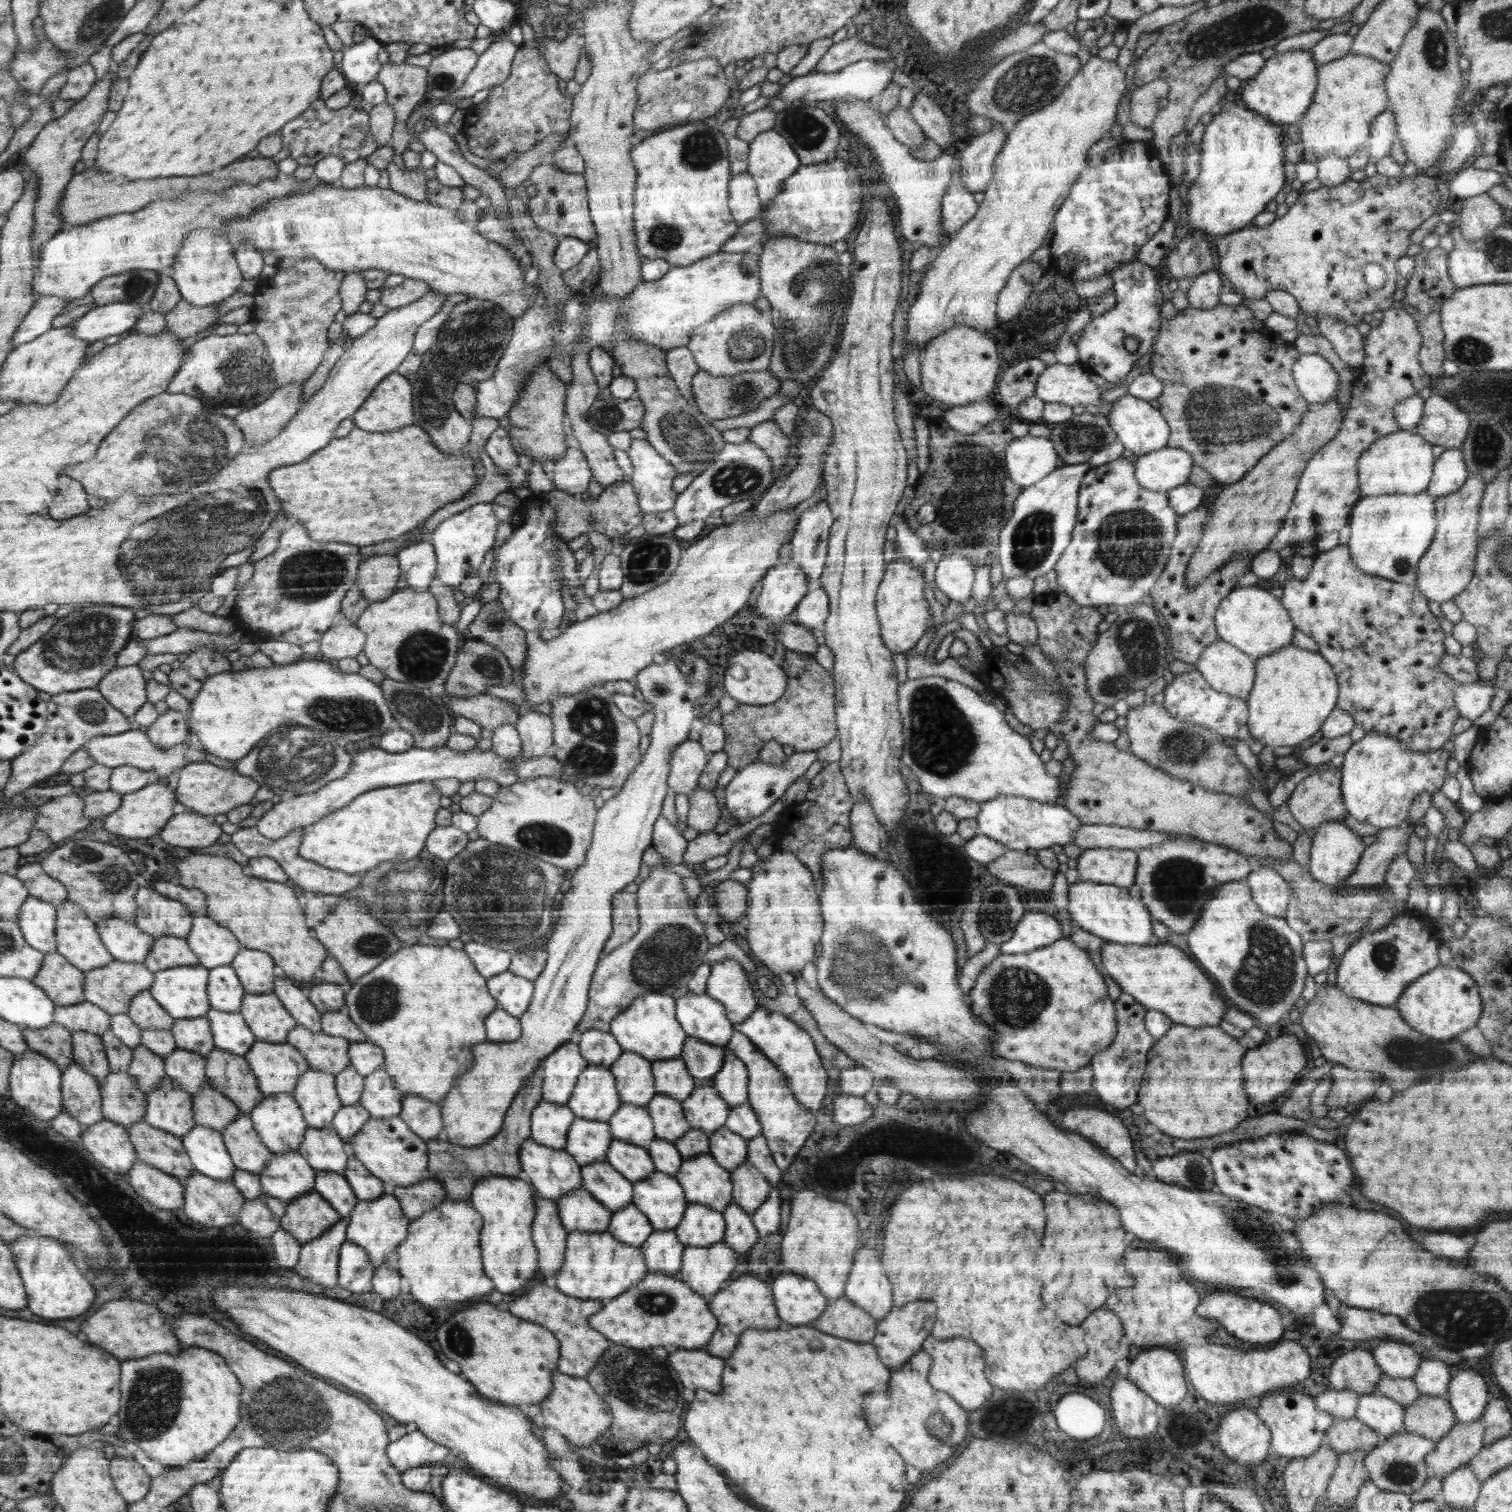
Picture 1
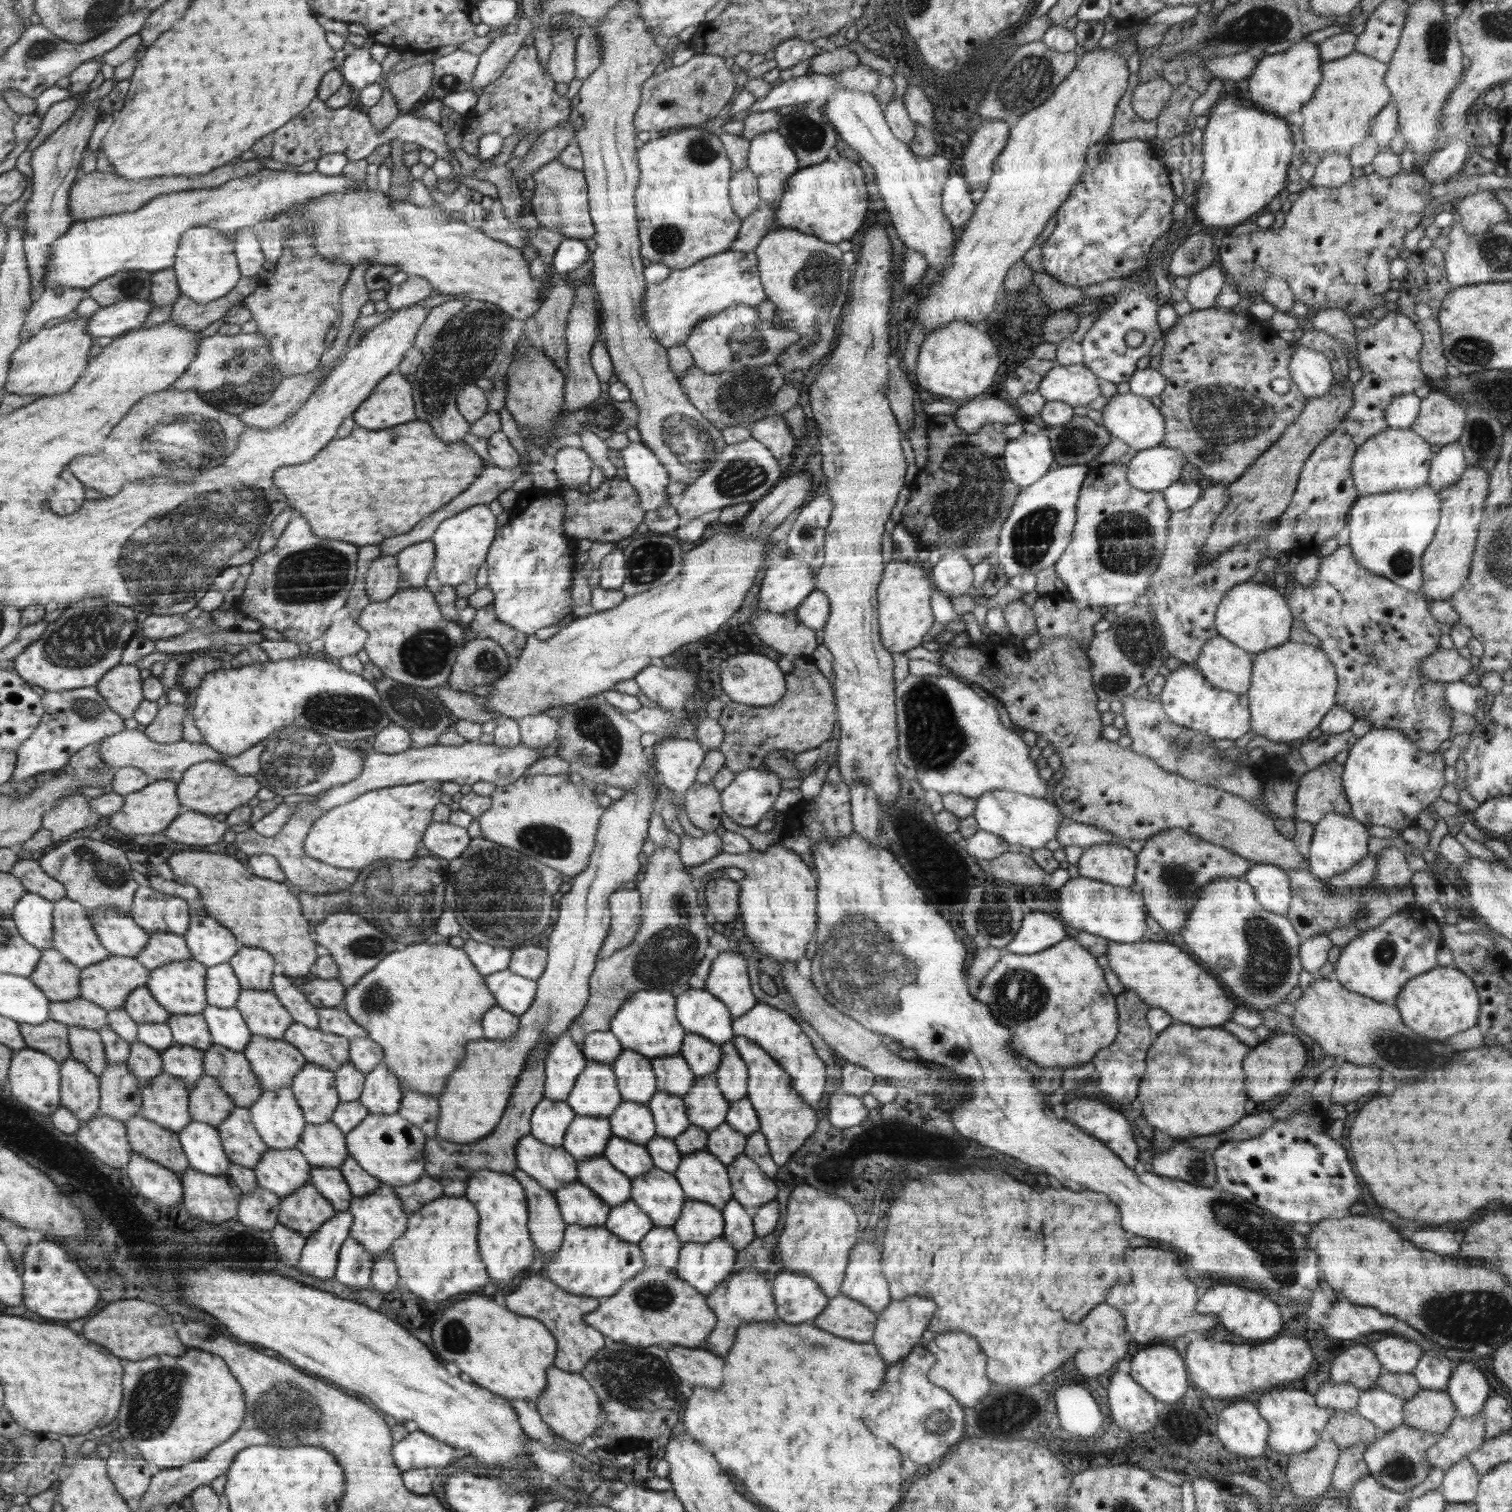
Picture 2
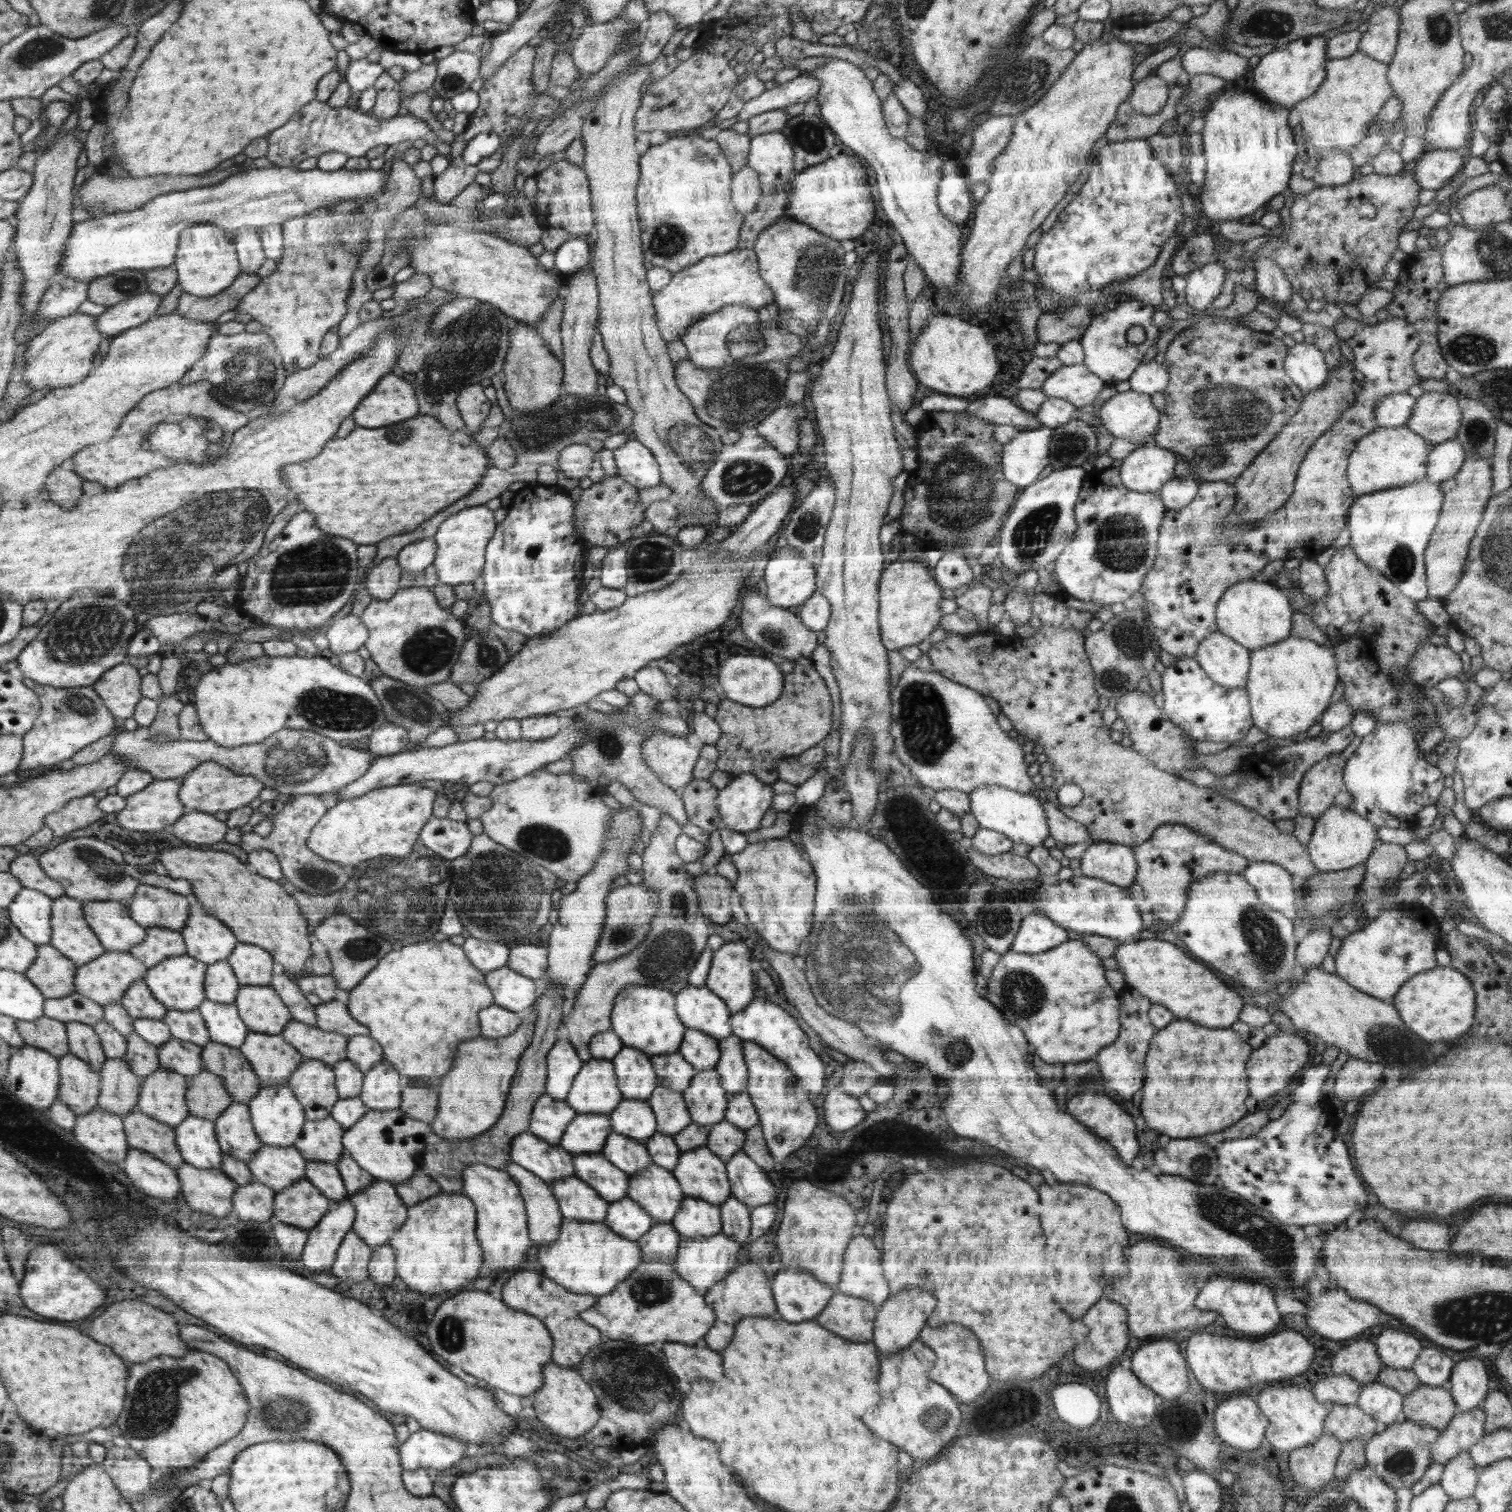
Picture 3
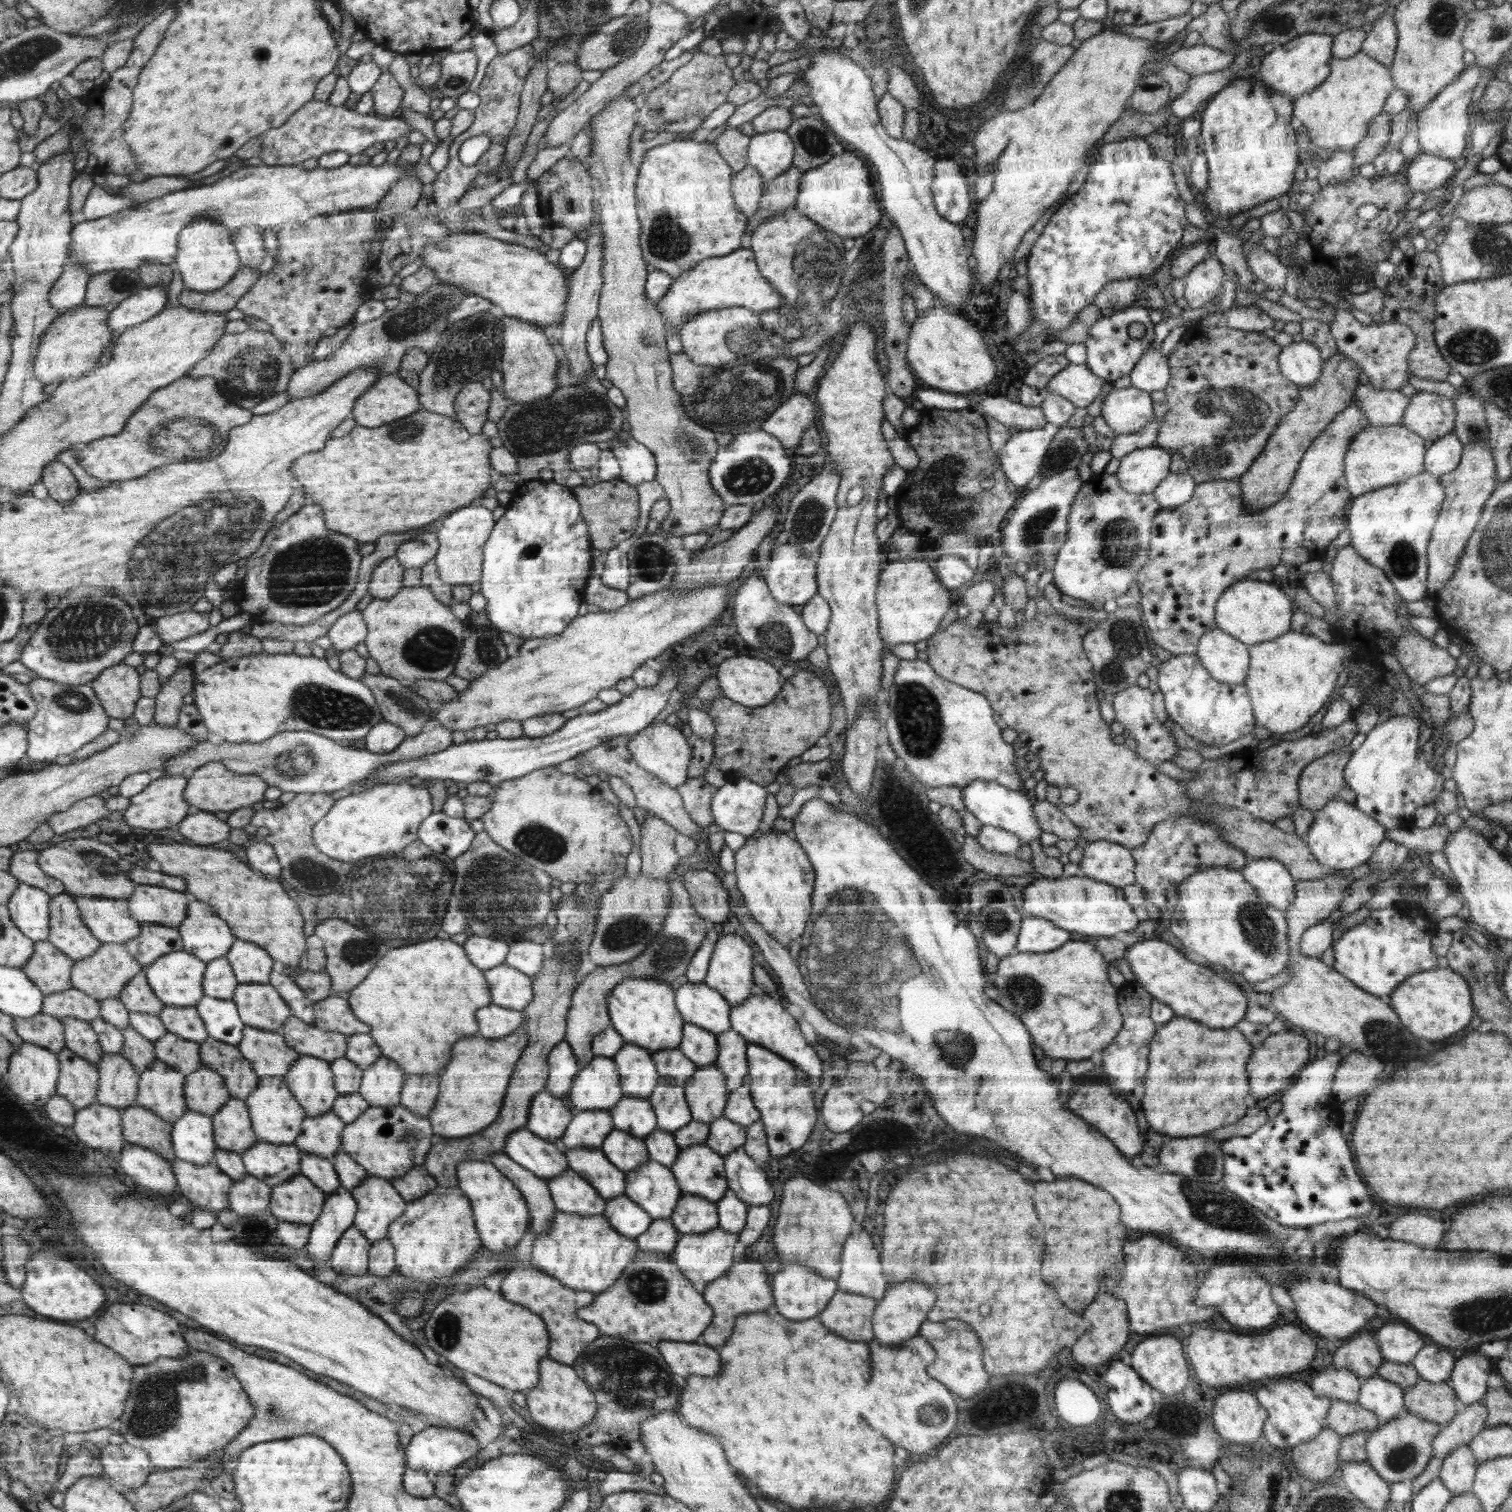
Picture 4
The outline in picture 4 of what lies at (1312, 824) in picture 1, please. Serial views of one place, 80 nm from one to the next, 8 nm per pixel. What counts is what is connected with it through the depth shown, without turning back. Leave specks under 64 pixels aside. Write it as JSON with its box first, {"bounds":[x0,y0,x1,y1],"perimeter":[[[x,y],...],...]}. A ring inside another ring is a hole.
{"bounds":[1299,746,1351,812],"perimeter":[[[1349,746],[1334,749],[1304,767],[1299,778],[1299,803],[1302,808],[1315,812],[1338,798],[1340,790],[1347,786],[1344,769],[1351,753]]]}

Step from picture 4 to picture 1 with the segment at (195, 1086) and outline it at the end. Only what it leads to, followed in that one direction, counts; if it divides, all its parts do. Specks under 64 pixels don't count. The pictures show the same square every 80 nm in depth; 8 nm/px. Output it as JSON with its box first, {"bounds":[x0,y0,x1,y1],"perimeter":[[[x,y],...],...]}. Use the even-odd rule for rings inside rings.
{"bounds":[193,1082,242,1132],"perimeter":[[[208,1082],[193,1095],[193,1109],[196,1124],[220,1132],[236,1121],[242,1112],[232,1099]]]}

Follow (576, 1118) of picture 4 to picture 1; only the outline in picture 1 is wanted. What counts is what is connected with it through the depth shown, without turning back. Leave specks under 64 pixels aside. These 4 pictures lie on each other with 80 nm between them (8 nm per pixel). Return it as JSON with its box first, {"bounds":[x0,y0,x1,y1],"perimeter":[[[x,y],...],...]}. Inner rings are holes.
{"bounds":[565,1118,613,1167],"perimeter":[[[579,1118],[569,1130],[565,1150],[581,1167],[592,1165],[606,1161],[613,1138],[609,1122]]]}

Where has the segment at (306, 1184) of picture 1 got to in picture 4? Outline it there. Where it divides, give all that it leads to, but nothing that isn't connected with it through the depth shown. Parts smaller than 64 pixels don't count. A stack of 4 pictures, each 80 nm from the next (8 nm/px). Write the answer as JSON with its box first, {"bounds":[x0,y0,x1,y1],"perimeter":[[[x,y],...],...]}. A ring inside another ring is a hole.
{"bounds":[241,1141,301,1185],"perimeter":[[[259,1141],[241,1154],[248,1175],[279,1185],[300,1172],[301,1150],[295,1145]]]}

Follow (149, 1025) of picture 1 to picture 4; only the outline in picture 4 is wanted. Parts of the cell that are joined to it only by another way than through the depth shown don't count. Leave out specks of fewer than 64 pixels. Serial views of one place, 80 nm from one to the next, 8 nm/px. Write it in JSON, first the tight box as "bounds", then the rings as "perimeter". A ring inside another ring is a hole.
{"bounds":[118,967,166,1015],"perimeter":[[[146,967],[124,985],[118,1000],[132,1014],[159,1015],[166,1005],[147,981]]]}

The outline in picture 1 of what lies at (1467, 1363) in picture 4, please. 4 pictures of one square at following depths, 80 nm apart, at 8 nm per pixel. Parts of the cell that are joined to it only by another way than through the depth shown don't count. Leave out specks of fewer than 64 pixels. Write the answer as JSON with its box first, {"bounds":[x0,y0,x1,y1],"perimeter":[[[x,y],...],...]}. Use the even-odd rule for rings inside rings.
{"bounds":[1445,1368,1491,1422],"perimeter":[[[1472,1368],[1459,1370],[1452,1376],[1445,1397],[1458,1422],[1481,1420],[1491,1398],[1481,1375]]]}

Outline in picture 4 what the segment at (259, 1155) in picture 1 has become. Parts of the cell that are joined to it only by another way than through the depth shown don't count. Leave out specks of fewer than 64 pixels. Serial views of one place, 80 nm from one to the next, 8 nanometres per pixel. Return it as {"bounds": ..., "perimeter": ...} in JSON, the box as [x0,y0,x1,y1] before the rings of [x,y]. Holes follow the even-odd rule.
{"bounds":[211,1097,259,1156],"perimeter":[[[231,1097],[211,1118],[214,1120],[218,1148],[237,1152],[241,1156],[244,1151],[259,1143],[251,1126],[250,1108],[244,1100]]]}

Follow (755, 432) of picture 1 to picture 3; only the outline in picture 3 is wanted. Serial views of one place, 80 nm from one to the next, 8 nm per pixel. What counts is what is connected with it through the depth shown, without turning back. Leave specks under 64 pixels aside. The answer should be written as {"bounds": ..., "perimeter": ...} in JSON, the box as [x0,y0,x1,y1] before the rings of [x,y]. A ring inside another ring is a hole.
{"bounds":[756,404,806,454],"perimeter":[[[801,404],[794,406],[782,406],[776,409],[771,416],[756,426],[758,434],[768,438],[768,442],[774,442],[779,454],[794,453],[799,444],[798,429],[800,419],[806,418],[806,407]]]}

